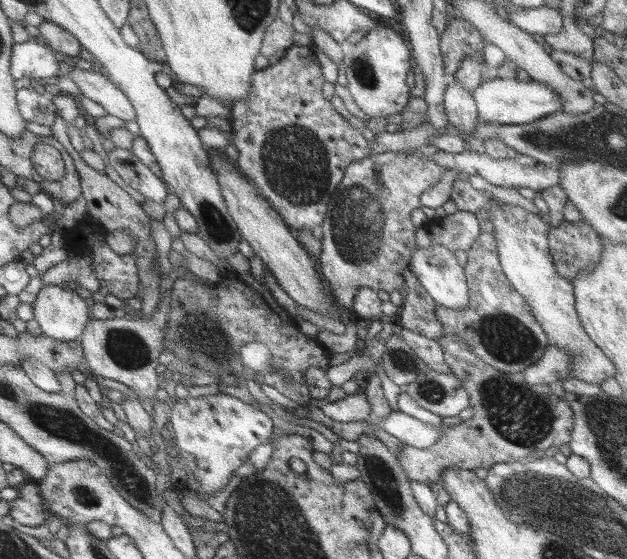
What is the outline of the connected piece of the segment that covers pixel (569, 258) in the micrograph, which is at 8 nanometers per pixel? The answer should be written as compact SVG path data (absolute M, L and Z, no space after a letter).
M562 219L547 230L547 248L555 272L570 282L577 273L590 271L599 262L603 243L586 222Z

